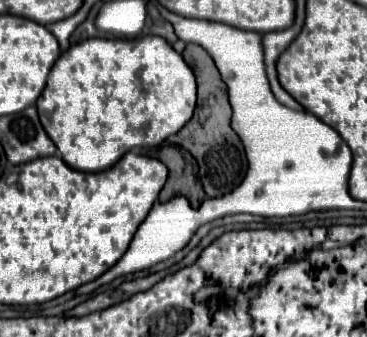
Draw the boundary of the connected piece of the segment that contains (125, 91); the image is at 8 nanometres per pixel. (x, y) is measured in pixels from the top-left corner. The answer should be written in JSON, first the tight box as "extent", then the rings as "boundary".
{"extent":[35,34,195,172],"boundary":[[[149,34],[139,38],[89,38],[71,46],[53,64],[43,96],[39,96],[35,106],[47,136],[57,146],[65,164],[81,172],[99,172],[128,151],[159,146],[167,136],[177,134],[191,120],[195,98],[195,76],[181,54],[165,38]]]}

